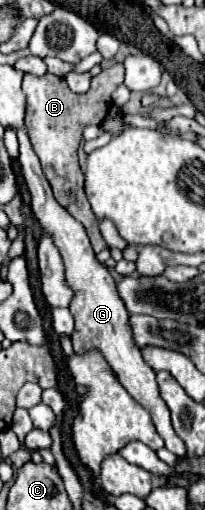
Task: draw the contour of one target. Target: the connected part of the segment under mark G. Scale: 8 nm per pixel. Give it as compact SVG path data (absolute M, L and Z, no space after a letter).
M26 128L16 130L18 134L18 142L20 142L20 166L22 166L22 176L26 180L26 186L30 190L32 196L32 210L34 216L38 218L40 226L52 234L54 244L58 246L62 258L64 258L64 266L66 266L66 282L72 286L72 290L76 292L72 302L70 302L70 312L76 320L76 330L72 334L72 344L74 344L74 352L76 354L86 354L86 352L100 352L108 364L108 368L112 370L112 374L120 380L120 384L126 388L126 392L138 402L142 404L152 420L154 426L158 430L158 434L162 436L166 448L170 452L174 452L176 456L184 458L186 450L184 450L184 442L180 442L180 438L176 436L176 432L172 430L170 424L170 412L166 402L160 398L158 394L158 386L156 386L156 374L154 370L142 360L140 348L136 348L136 344L132 342L132 332L128 330L128 312L124 310L124 304L120 302L120 296L116 294L116 284L112 280L112 276L108 274L106 266L100 264L92 252L90 240L86 236L84 226L74 220L64 206L60 206L56 202L56 198L52 196L52 188L42 172L42 166L34 154L34 148L28 140Z

